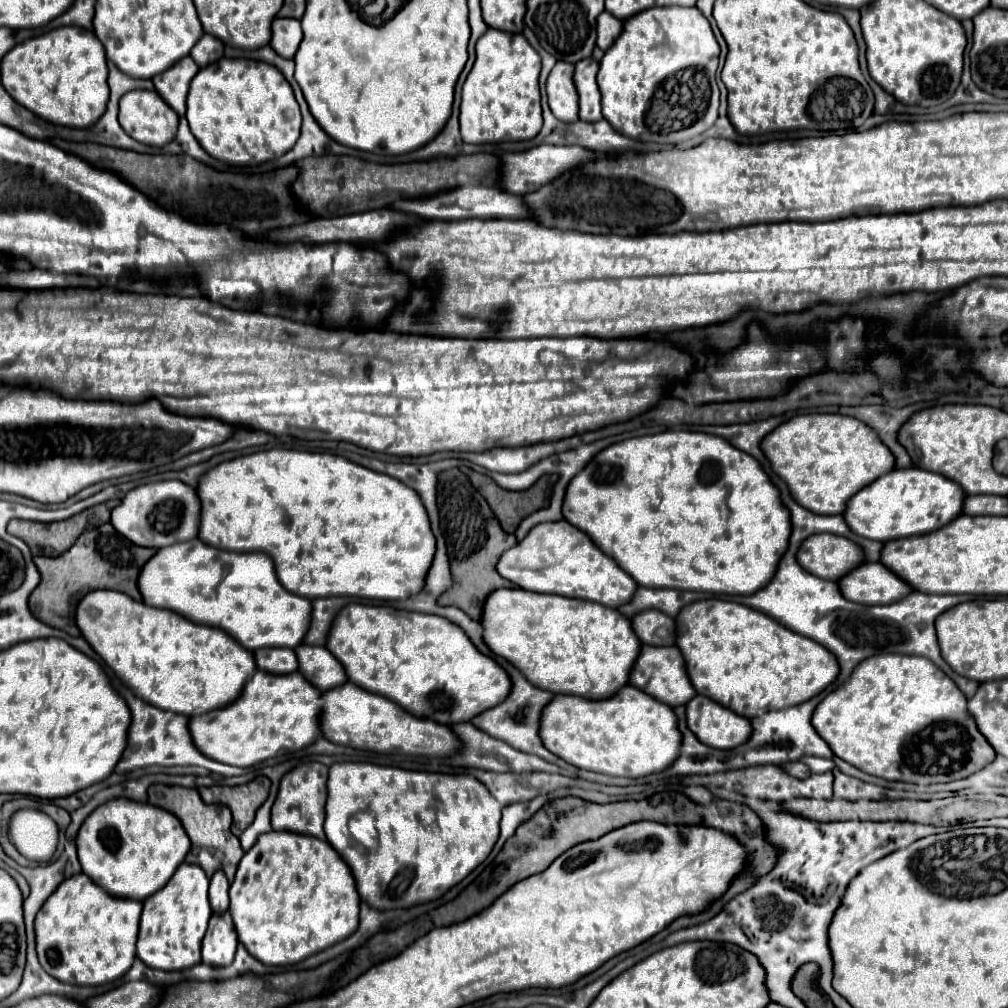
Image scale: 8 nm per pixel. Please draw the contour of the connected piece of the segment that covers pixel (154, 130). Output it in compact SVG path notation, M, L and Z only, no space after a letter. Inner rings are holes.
M132 90L120 100L120 126L134 140L148 146L164 146L176 136L178 116L158 92Z

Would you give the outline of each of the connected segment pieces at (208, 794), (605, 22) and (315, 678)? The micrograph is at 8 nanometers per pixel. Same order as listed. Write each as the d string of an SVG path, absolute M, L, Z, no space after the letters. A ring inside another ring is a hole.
M258 776L244 786L212 786L212 788L198 788L202 800L206 804L226 804L232 810L232 834L240 836L252 822L256 810L268 798L270 780L266 776Z
M602 12L598 16L596 30L598 30L598 42L596 42L596 46L600 50L608 50L614 44L614 40L618 38L618 34L622 32L622 22L618 18L614 18L612 14Z
M300 644L296 648L300 672L320 690L332 690L348 682L344 666L336 660L336 656L326 646L310 646Z

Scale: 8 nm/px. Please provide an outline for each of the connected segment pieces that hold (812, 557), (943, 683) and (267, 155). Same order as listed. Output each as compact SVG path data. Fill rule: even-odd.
M814 534L802 542L798 562L814 576L838 582L854 568L864 564L866 556L856 542L844 536Z
M878 654L878 658L868 658L862 662L862 666L858 666L858 670L854 670L850 682L830 692L816 706L812 726L826 740L834 756L866 774L894 782L910 782L920 786L954 782L976 774L996 758L994 748L968 714L966 696L950 676L922 656Z
M222 58L198 70L198 74L190 82L186 118L200 146L212 158L228 164L260 164L260 162L280 158L282 154L294 148L300 136L300 124L302 124L300 106L282 72L272 64L258 62L258 60L240 60L240 58L238 60Z

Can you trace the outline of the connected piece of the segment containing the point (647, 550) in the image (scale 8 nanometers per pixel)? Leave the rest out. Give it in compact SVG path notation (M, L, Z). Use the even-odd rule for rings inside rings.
M660 432L654 436L640 436L640 438L630 438L622 440L618 444L608 446L600 454L594 456L594 462L582 470L582 474L576 474L566 490L564 498L564 508L562 508L564 518L586 532L592 542L610 558L616 560L622 570L630 572L630 576L646 588L676 588L676 590L702 590L702 592L712 592L712 594L750 596L762 590L770 578L774 578L778 560L782 554L788 550L788 538L790 538L790 512L786 506L782 506L780 492L778 488L768 480L766 472L762 470L760 462L752 458L750 454L734 448L730 442L726 442L720 436L714 434L704 434L704 432Z

